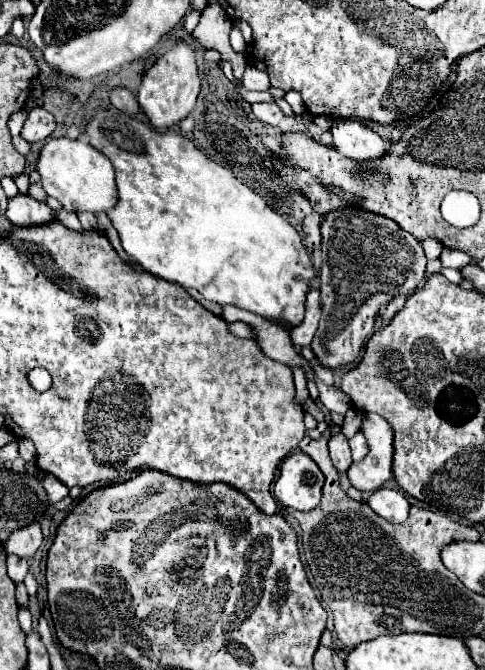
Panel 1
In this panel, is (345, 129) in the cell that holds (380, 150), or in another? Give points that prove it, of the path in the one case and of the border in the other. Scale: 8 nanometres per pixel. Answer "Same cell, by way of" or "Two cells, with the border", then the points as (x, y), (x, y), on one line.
Same cell, by way of (373, 143)

